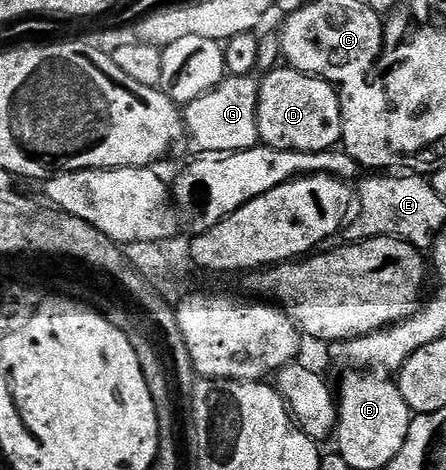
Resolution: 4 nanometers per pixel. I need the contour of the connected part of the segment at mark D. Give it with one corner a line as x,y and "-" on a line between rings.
279,65
268,70
259,83
259,104
257,105
257,125
259,138
273,149
290,151
330,151
340,146
343,138
343,118
341,117
341,95
336,88
317,75
306,75
287,65

